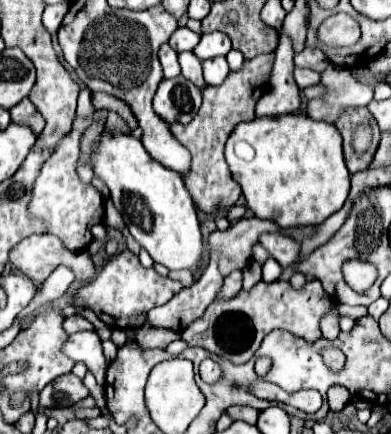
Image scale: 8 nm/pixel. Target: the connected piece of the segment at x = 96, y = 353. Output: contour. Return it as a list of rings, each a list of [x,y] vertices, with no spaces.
[[[96,330],[79,331],[72,334],[66,342],[64,354],[72,358],[74,362],[84,362],[88,370],[96,376],[98,384],[104,384],[108,364],[102,354],[102,341],[98,338]]]

